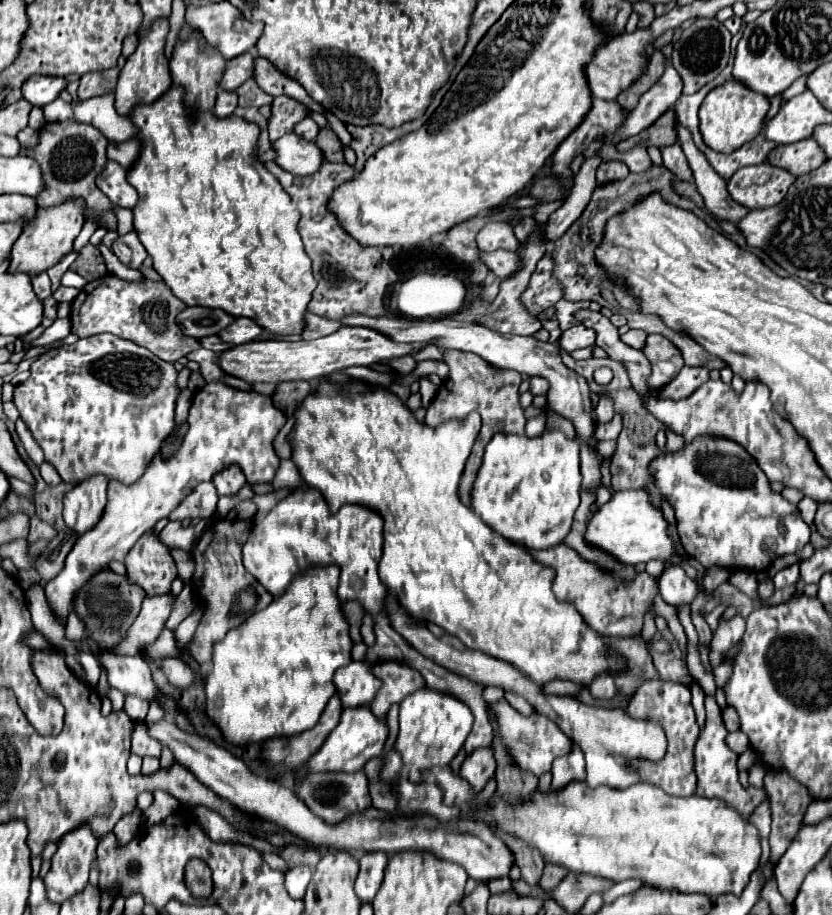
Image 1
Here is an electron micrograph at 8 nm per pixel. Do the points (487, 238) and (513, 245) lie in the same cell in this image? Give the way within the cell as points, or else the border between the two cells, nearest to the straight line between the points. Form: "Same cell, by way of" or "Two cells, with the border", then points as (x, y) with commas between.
Same cell, by way of (502, 233)

